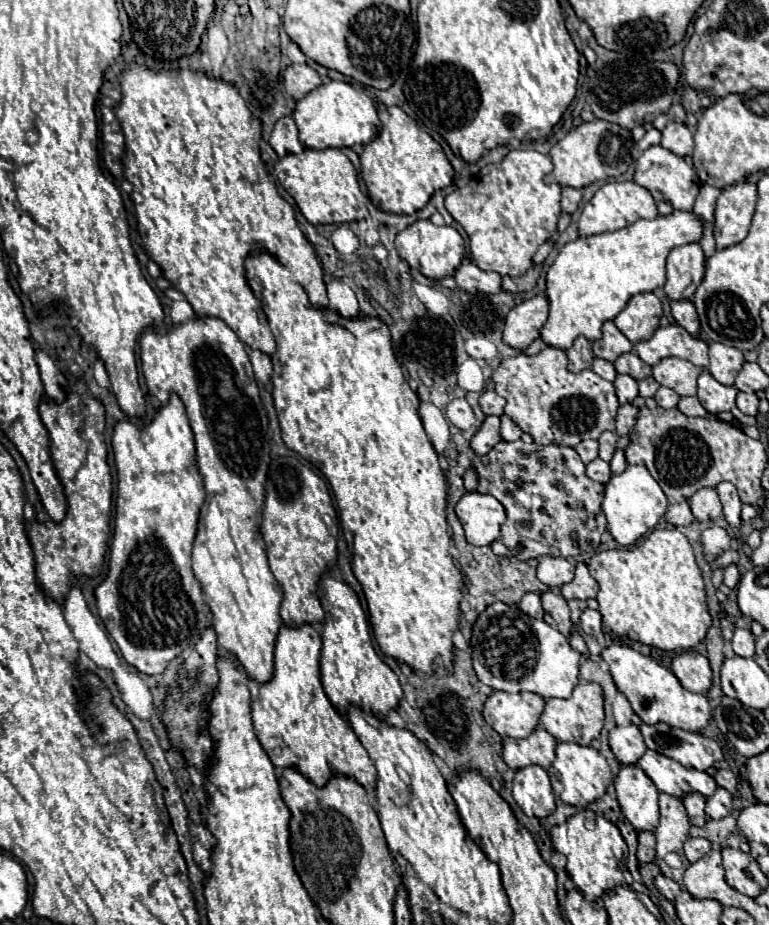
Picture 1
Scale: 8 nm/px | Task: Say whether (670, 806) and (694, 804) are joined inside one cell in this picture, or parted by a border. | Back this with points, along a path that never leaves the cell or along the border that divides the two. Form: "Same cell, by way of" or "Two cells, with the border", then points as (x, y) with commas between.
Two cells, with the border (681, 799), (681, 802), (683, 802), (683, 804), (685, 805), (685, 810), (687, 811), (689, 822), (691, 822), (692, 825)

